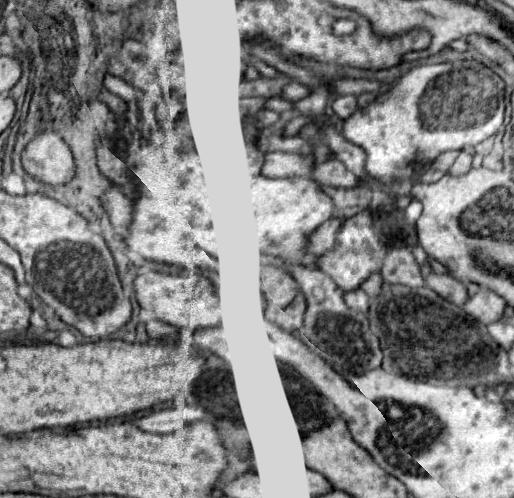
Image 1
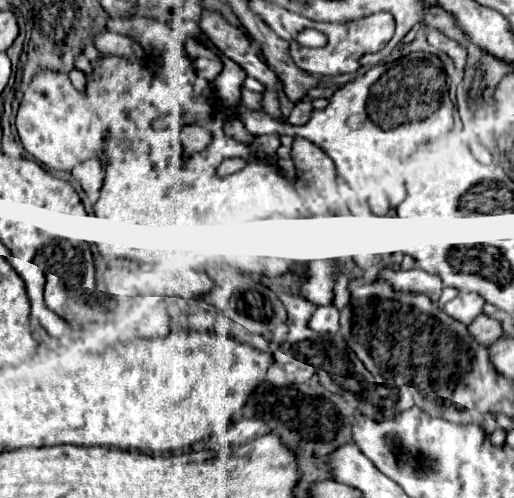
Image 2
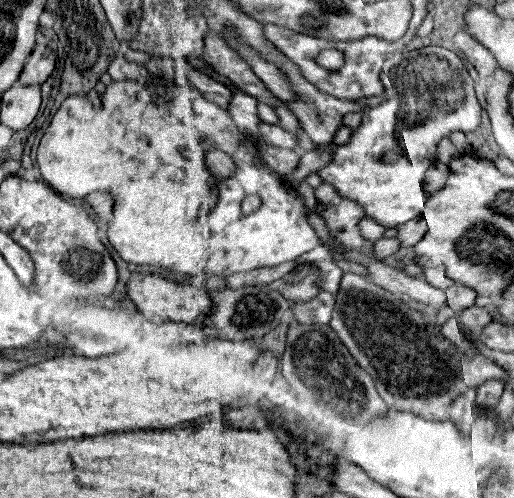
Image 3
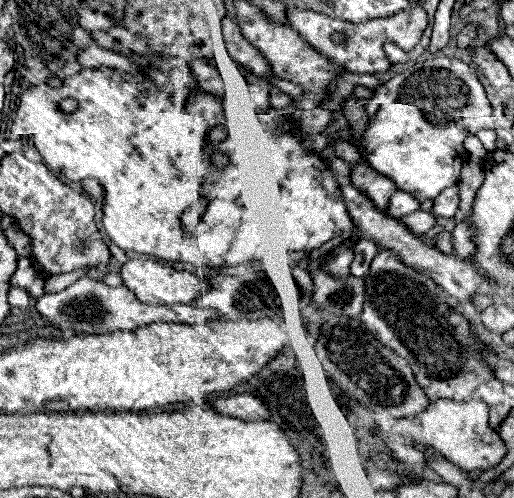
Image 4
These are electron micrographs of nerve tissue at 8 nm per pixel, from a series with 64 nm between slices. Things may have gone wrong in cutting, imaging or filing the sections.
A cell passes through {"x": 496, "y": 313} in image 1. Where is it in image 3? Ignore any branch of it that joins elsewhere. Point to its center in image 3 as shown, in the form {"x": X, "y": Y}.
{"x": 457, "y": 298}

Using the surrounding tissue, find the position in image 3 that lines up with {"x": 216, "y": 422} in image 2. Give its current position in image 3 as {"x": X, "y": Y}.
{"x": 210, "y": 405}

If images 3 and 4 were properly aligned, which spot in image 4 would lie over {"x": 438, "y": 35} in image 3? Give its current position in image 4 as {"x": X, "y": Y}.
{"x": 448, "y": 51}

